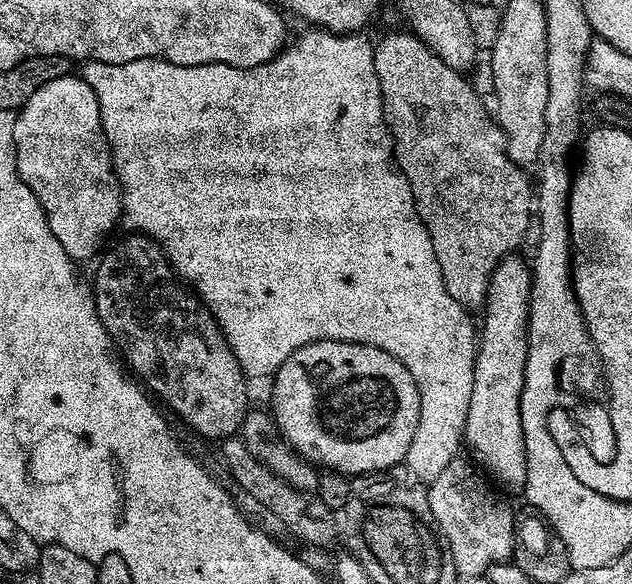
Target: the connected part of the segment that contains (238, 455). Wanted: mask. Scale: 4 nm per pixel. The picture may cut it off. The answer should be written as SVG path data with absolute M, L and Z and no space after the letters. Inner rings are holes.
M226 439L221 442L221 445L222 457L226 460L231 475L234 476L233 484L248 491L248 495L252 495L256 503L264 503L264 507L268 507L268 511L272 511L272 515L276 515L276 519L284 523L287 534L294 536L295 533L300 540L307 541L310 545L330 545L334 537L336 541L340 529L336 524L335 514L317 495L301 493L288 487L288 483L284 483L280 475L268 471L268 467L264 467L250 454L241 439Z

